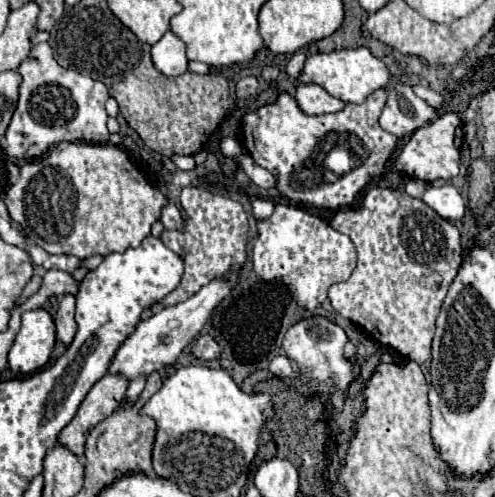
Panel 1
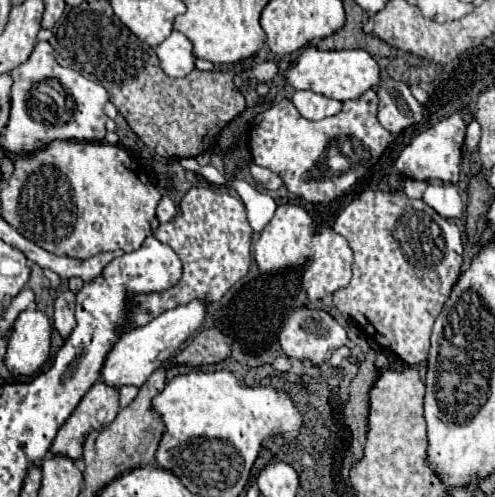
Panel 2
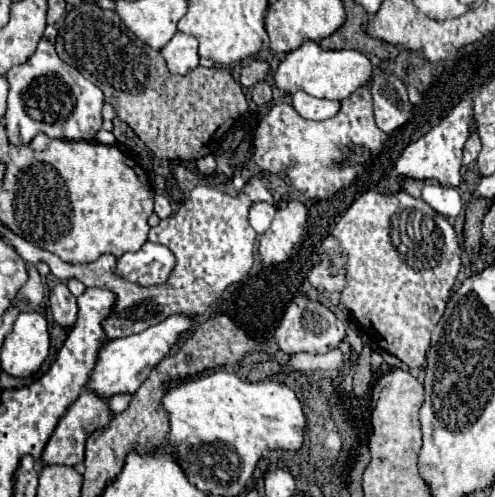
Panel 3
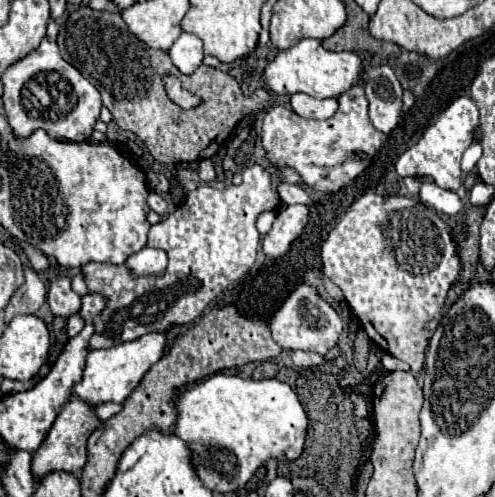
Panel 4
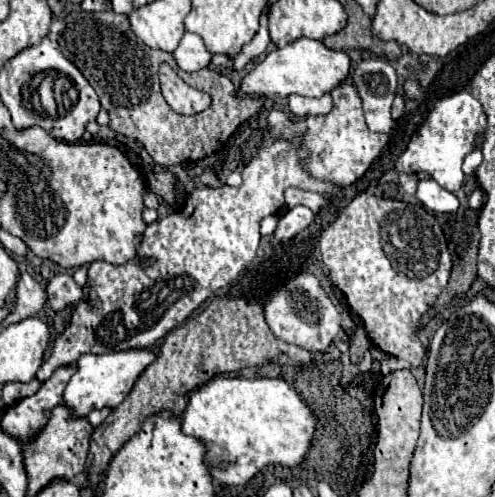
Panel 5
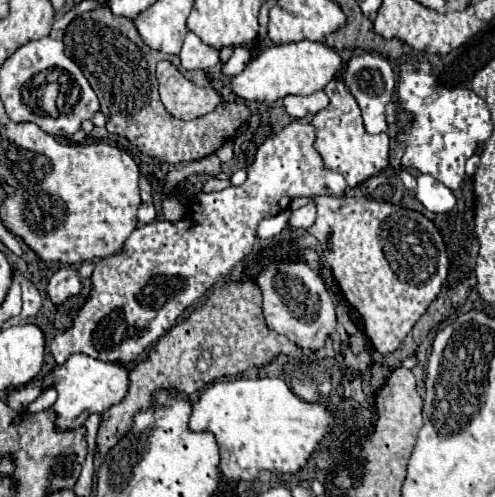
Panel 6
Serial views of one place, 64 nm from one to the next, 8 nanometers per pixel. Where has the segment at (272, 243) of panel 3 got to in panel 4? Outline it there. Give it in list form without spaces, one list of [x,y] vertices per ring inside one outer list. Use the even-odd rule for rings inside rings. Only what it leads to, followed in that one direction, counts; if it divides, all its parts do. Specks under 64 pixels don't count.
[[[294,204],[294,206],[284,206],[284,210],[278,212],[270,232],[262,240],[262,248],[266,256],[278,258],[288,252],[290,244],[302,234],[302,230],[308,224],[310,210],[304,204]]]

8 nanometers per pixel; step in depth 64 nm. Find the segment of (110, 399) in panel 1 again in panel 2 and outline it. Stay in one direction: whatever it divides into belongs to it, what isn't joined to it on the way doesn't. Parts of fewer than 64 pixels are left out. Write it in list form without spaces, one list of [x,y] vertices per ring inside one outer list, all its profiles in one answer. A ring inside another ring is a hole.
[[[96,382],[80,400],[80,404],[76,406],[76,410],[70,414],[70,418],[60,426],[52,446],[50,446],[50,456],[68,456],[70,460],[80,460],[82,458],[82,446],[86,436],[92,430],[100,430],[104,428],[108,422],[112,422],[118,414],[118,390],[110,388],[102,382]]]

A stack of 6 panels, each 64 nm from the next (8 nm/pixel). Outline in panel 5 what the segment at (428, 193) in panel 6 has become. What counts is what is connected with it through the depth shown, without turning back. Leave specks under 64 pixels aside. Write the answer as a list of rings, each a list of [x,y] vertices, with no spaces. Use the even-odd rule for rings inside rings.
[[[430,178],[418,182],[416,198],[432,212],[456,212],[458,210],[458,198],[452,192],[438,186]]]

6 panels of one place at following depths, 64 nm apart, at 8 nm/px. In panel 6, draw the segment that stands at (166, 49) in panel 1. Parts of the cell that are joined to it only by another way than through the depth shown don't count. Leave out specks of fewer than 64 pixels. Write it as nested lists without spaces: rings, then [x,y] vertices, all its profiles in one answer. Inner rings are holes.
[[[194,32],[186,34],[182,52],[178,56],[182,60],[182,68],[186,70],[208,70],[220,64],[220,50],[204,44]]]

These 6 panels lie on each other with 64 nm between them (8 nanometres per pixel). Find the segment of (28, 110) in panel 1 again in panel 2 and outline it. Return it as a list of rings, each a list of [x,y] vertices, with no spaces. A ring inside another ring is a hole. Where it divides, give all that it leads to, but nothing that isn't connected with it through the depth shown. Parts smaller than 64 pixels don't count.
[[[38,42],[30,58],[12,72],[10,118],[4,130],[4,148],[16,154],[28,154],[52,140],[102,142],[106,134],[106,116],[102,112],[108,94],[100,84],[86,80],[72,68],[62,68],[48,42]]]

